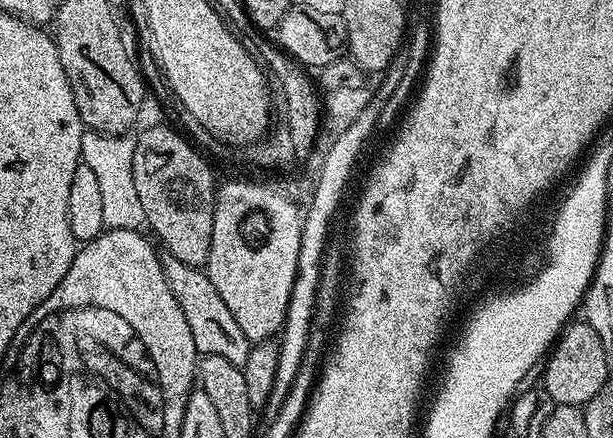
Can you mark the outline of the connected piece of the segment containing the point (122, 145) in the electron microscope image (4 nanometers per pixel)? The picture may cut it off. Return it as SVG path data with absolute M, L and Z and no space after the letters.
M85 131L82 135L80 159L94 171L102 191L102 219L108 229L140 229L145 224L142 203L134 187L134 147L136 137Z

